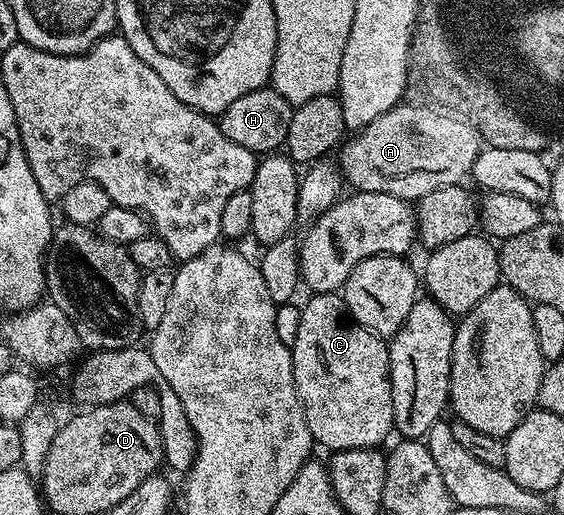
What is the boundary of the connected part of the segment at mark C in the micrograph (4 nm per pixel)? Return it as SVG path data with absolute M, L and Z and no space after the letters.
M313 293L306 305L300 306L301 318L299 319L299 335L295 335L295 343L291 347L293 355L293 378L297 388L297 397L305 409L307 427L311 431L314 442L318 446L326 445L329 451L338 449L376 449L382 443L381 440L390 432L394 432L393 424L393 400L391 399L391 379L389 378L389 347L382 338L369 329L358 325L356 321L347 316L344 296L337 293Z

